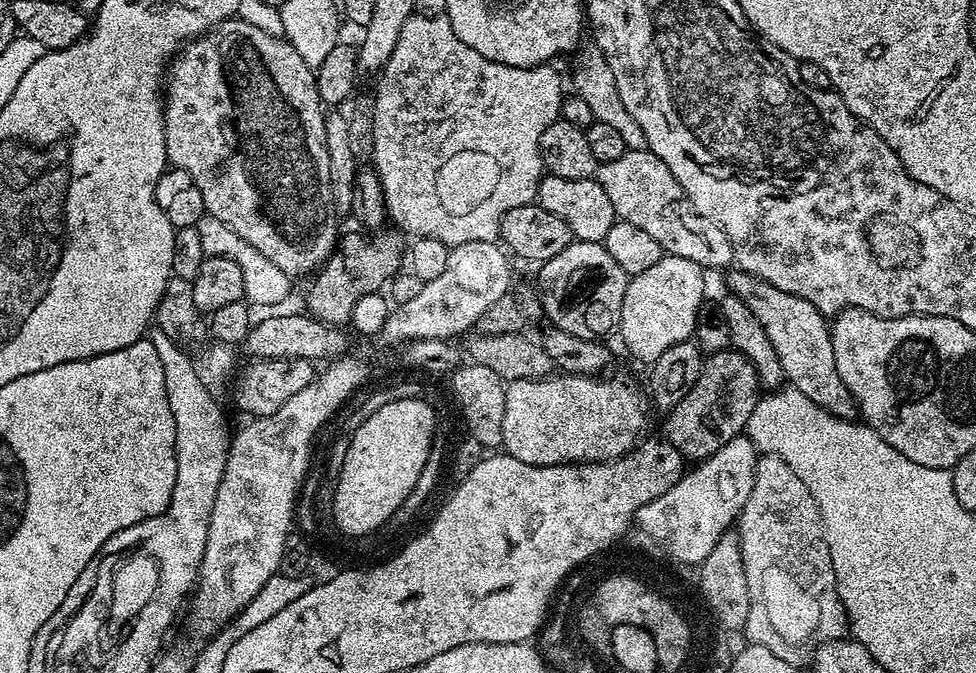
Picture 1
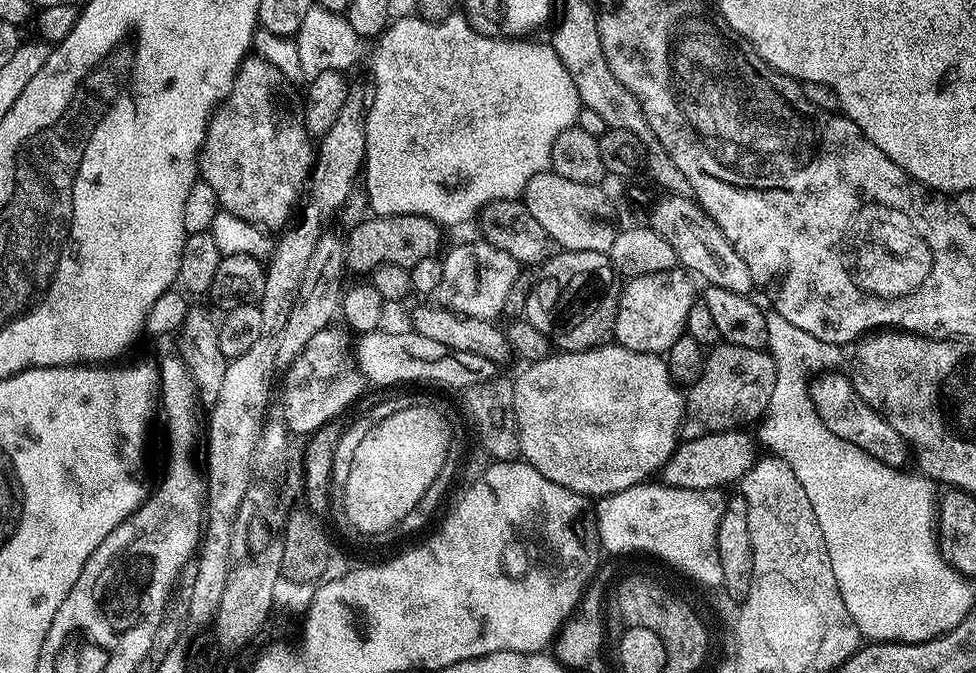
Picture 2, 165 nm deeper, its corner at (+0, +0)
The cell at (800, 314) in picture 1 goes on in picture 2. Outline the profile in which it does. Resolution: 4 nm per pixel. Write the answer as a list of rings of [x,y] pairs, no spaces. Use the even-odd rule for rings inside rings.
[[[840,370],[825,372],[819,378],[811,381],[812,401],[814,410],[818,410],[818,418],[822,418],[826,430],[830,430],[830,434],[834,434],[837,440],[850,442],[850,446],[858,446],[858,450],[866,450],[866,454],[870,454],[870,458],[874,458],[892,469],[903,469],[903,464],[907,462],[908,458],[910,460],[908,441],[904,440],[902,434],[898,434],[898,430],[894,430],[894,426],[890,426],[890,422],[882,419],[856,393],[856,387],[852,385],[851,379],[845,373],[843,376],[842,373],[843,371]]]

